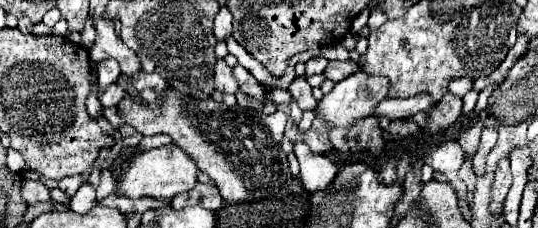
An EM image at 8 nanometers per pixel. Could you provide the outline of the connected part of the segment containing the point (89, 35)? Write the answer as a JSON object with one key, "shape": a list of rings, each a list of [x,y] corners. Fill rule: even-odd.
{"shape":[[[89,16],[89,18],[87,18],[87,22],[85,22],[85,28],[83,28],[83,32],[81,32],[81,45],[90,48],[95,42],[95,38],[95,26],[93,26],[91,16]]]}

